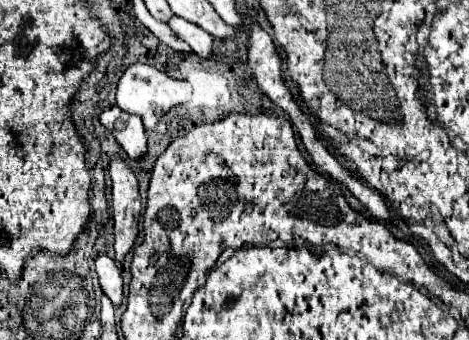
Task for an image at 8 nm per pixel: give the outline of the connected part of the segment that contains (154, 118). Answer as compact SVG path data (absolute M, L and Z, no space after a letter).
M132 64L124 70L120 82L118 82L118 92L116 92L116 106L128 114L140 114L144 120L144 128L152 130L158 120L178 104L186 104L190 100L190 84L184 80L174 80L168 74L156 70L154 66L148 64Z

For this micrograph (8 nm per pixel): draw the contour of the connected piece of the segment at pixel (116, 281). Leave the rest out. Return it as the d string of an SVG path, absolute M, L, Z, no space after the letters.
M100 254L96 258L96 272L100 278L102 292L110 298L110 302L114 306L120 306L122 304L122 276L120 276L120 270L116 268L114 260L108 258L106 254Z

